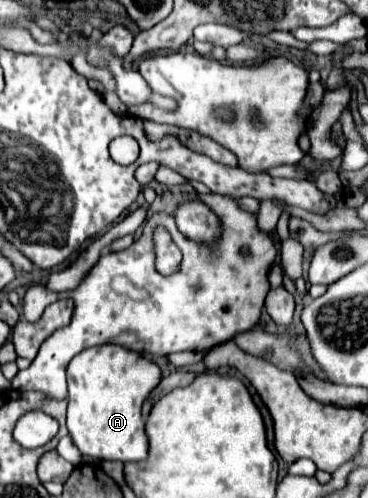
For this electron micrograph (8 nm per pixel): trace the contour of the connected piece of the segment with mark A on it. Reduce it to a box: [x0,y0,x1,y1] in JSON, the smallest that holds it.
[67,345,161,463]

